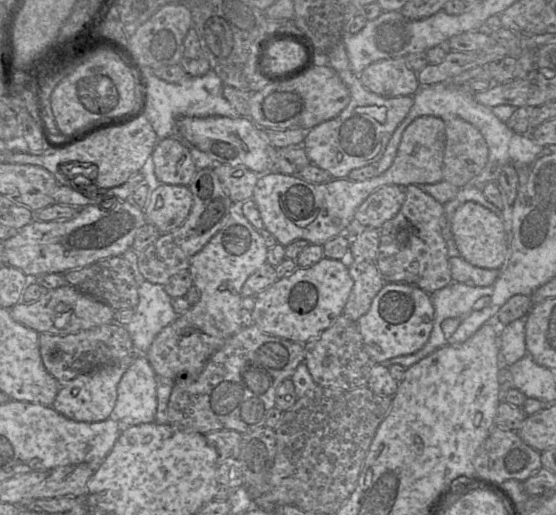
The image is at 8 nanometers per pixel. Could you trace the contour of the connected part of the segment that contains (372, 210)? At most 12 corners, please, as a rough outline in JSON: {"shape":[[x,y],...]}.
{"shape":[[401,186],[376,189],[358,207],[344,235],[379,230],[399,212]]}

